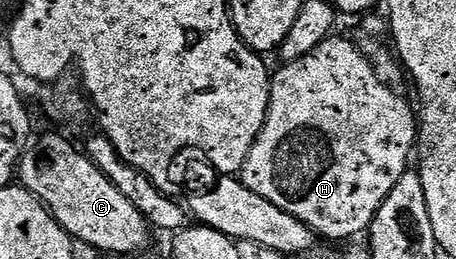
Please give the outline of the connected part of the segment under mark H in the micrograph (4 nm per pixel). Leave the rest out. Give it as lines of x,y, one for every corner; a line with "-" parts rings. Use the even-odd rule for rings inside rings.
330,37
323,43
317,45
307,56
291,62
284,62
283,68
277,70
271,77
271,104
267,110
267,120
261,129
261,133
255,138
253,149
245,161
241,172
241,181
253,193
265,197
265,201
273,201
277,209
285,209
285,213
293,213
297,221
301,221
315,232
316,236
327,239
351,239
354,235
359,235
370,228
371,222
375,220
377,209
391,194
391,190
399,181
408,174
407,162
412,162
413,152
417,147
419,138
419,124
417,122
417,111
414,106
407,104
407,99
403,95
398,95
387,83
379,80
379,75
375,72
375,67
350,43
347,39
337,39

